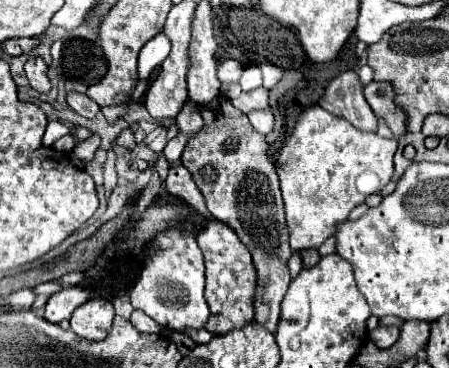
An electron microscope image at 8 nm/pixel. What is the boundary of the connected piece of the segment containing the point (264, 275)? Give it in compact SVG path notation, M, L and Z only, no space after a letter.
M218 96L210 102L210 110L216 120L204 124L204 128L192 136L182 152L182 164L190 170L196 186L206 198L206 206L212 218L228 224L252 254L256 268L256 292L254 292L254 320L274 332L278 324L280 304L290 284L288 258L292 256L288 226L284 220L284 204L278 186L276 166L268 158L268 144L258 134L246 114L234 110L230 100Z

